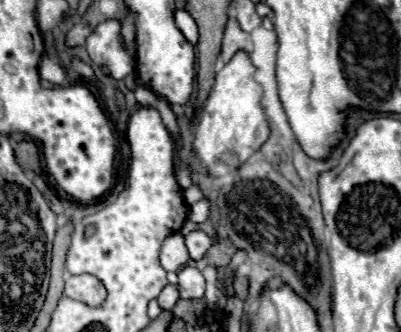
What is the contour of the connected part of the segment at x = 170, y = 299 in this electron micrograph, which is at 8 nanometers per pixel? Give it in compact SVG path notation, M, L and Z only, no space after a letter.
M166 285L164 291L162 291L160 297L158 297L160 309L172 309L172 307L176 305L178 297L180 297L180 295L178 295L178 287L176 287L176 285Z

